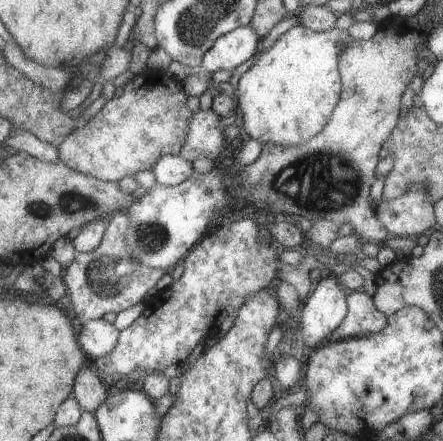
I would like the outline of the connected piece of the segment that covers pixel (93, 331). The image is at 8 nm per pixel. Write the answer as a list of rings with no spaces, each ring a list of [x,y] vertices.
[[[103,319],[90,320],[85,324],[81,324],[80,346],[95,361],[107,356],[116,347],[120,332],[114,324]]]

